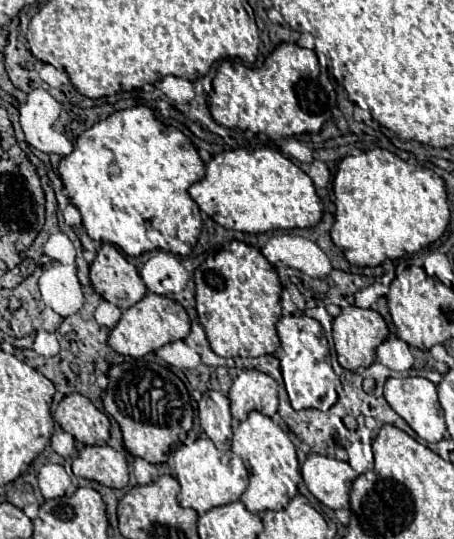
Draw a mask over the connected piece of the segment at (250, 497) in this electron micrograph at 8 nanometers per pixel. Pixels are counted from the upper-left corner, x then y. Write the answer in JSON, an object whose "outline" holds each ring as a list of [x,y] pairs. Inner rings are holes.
{"outline":[[[254,411],[234,429],[232,451],[240,455],[250,473],[250,485],[242,495],[242,503],[252,513],[280,511],[288,505],[290,497],[296,493],[296,483],[300,479],[300,465],[296,459],[296,447],[290,437],[266,415]]]}

